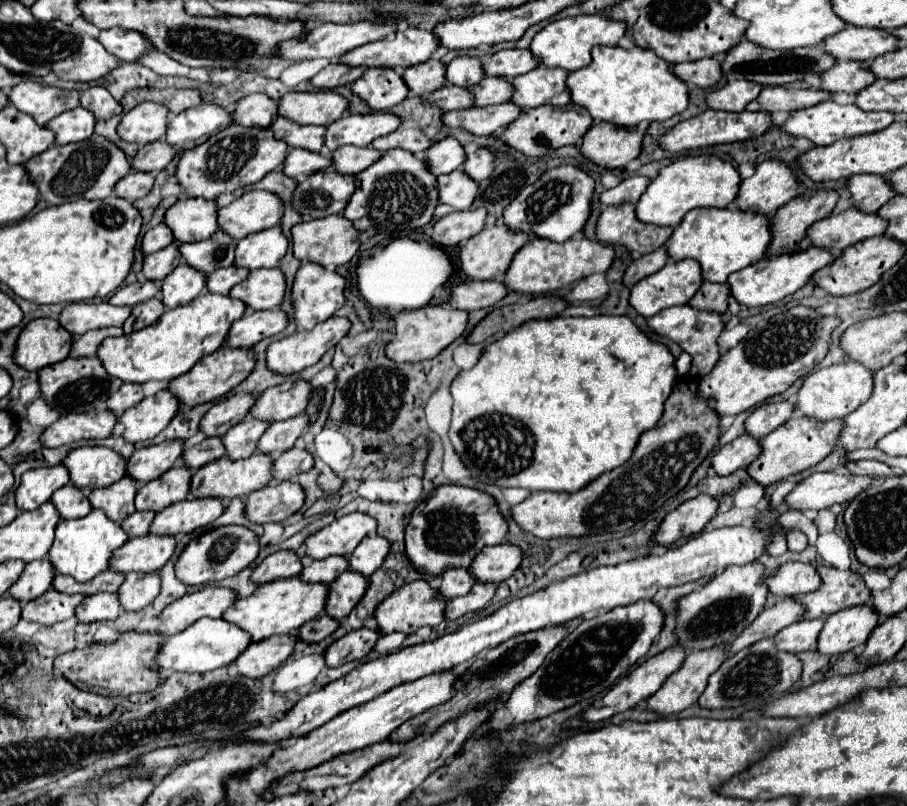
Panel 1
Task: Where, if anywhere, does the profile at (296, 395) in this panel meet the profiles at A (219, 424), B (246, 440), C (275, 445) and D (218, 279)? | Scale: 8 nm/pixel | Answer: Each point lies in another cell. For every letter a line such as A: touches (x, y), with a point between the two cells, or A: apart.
A: touches (252, 405)
B: touches (258, 419)
C: touches (287, 418)
D: apart

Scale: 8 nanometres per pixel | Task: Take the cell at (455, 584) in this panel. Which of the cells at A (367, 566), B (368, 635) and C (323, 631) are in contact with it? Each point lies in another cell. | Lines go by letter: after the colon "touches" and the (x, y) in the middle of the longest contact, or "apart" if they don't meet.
A: apart
B: apart
C: apart

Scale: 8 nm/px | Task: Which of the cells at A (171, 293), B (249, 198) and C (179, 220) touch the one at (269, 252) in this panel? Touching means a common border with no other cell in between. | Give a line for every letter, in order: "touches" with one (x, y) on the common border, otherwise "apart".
A: apart
B: touches (257, 232)
C: apart

